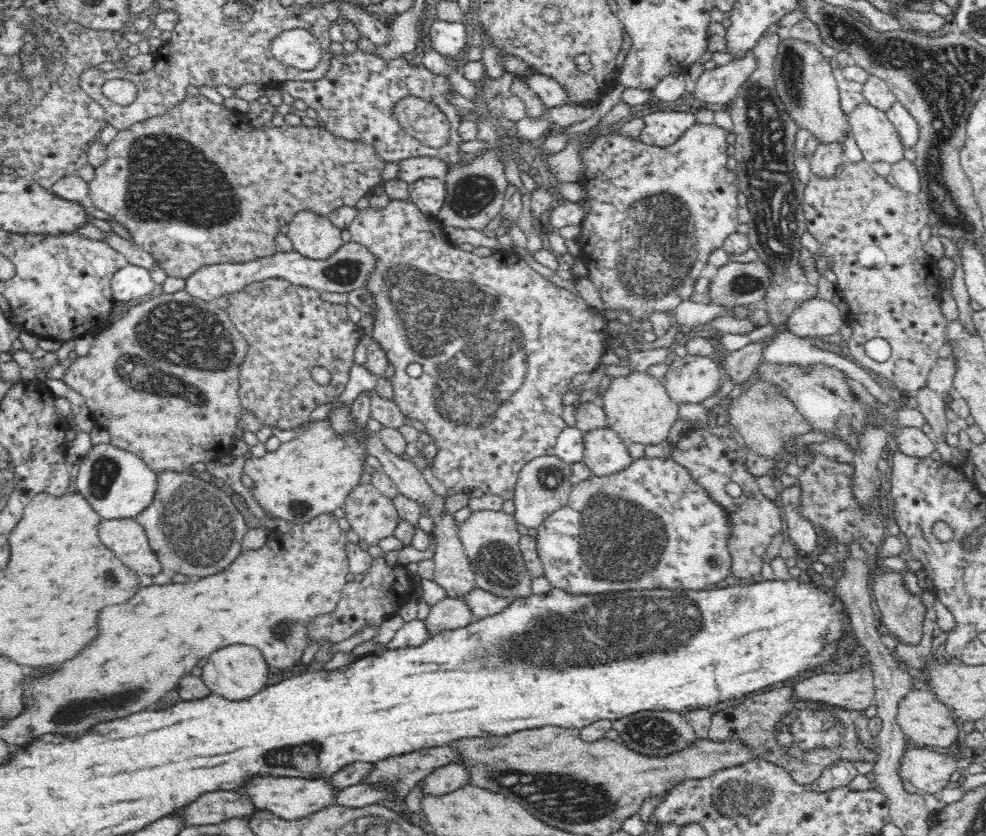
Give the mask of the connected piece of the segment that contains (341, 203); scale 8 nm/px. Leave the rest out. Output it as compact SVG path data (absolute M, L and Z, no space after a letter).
M187 95L186 100L156 118L132 124L130 128L117 132L113 142L107 145L107 159L96 165L95 177L89 183L88 203L110 214L121 223L131 234L132 242L149 252L159 262L168 277L187 278L199 268L220 263L240 264L255 261L278 252L276 242L280 228L288 224L300 210L312 210L327 216L340 207L354 207L364 197L372 195L376 185L386 182L383 178L386 162L378 153L376 147L361 140L346 140L336 137L333 132L322 126L308 128L304 125L282 125L278 128L268 127L268 130L258 130L250 124L246 113L234 112L225 105L210 101L204 95Z

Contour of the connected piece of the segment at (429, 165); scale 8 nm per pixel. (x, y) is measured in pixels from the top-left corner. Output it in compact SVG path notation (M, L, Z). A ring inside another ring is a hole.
M414 157L399 161L401 169L397 178L409 185L424 178L438 178L445 180L451 169L450 164L434 157Z

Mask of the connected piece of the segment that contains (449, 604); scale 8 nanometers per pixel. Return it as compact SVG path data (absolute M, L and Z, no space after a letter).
M447 596L430 609L425 626L430 638L446 630L465 628L475 621L476 617L463 598L453 599Z

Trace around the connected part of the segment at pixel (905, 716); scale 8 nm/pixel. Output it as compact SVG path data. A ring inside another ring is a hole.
M913 687L900 701L897 712L897 723L906 738L917 745L955 748L958 744L958 728L948 707L940 701L932 690Z

